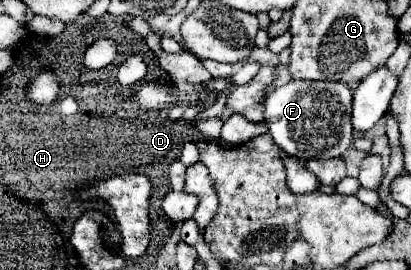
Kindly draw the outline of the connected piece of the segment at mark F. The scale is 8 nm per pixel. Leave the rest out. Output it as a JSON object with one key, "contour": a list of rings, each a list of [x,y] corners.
{"contour":[[[291,80],[263,98],[265,122],[275,144],[299,160],[339,158],[353,142],[351,100],[353,92],[347,84]]]}

